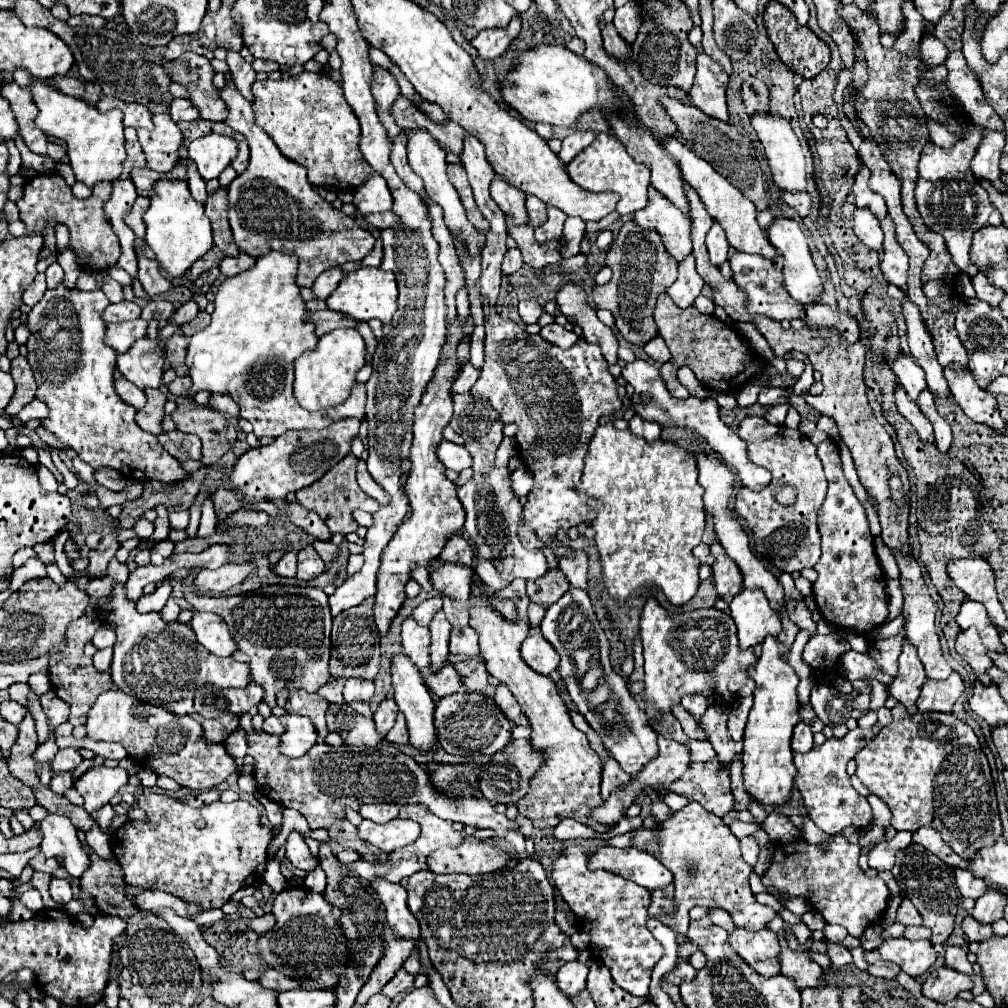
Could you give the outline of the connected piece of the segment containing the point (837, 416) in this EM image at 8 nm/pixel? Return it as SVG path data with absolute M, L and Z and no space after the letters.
M759 316L759 320L751 322L759 334L763 334L763 338L769 342L769 346L773 348L775 356L783 356L791 350L803 352L815 370L819 370L823 374L823 394L821 396L807 396L807 404L811 404L819 414L825 414L829 418L833 418L841 430L841 438L847 444L849 452L853 454L853 462L859 474L861 484L865 486L865 490L871 494L871 498L877 502L877 514L879 514L879 522L883 528L883 544L889 550L897 550L901 554L909 554L909 538L907 538L907 506L899 508L893 500L891 500L891 488L887 484L887 476L891 476L891 472L895 472L901 480L903 480L903 490L905 490L905 498L909 498L909 478L905 468L901 466L899 458L895 456L895 448L893 448L893 440L891 436L885 432L885 428L877 428L873 410L867 402L867 394L865 394L865 382L863 382L863 366L865 366L865 346L863 342L855 342L851 346L841 346L841 336L835 330L811 330L807 326L803 326L801 330L783 330L779 322L775 320L767 320L767 316Z

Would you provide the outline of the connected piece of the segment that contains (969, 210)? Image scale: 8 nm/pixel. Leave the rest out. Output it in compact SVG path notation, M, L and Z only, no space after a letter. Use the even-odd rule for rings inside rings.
M973 126L971 134L963 140L959 140L949 150L943 150L943 148L935 146L933 142L927 142L921 152L919 180L917 180L917 188L915 188L915 200L917 200L923 222L927 224L929 230L939 232L945 238L945 244L953 256L953 262L959 266L961 272L967 272L969 276L977 274L975 264L971 264L971 260L969 260L973 234L979 228L985 228L989 224L995 224L995 226L1001 224L999 212L991 208L993 204L989 202L985 188L979 186L977 178L973 176L973 172L969 168L969 162L975 156L975 150L983 136L981 132L983 132L981 126ZM929 206L935 206L935 208L929 210Z

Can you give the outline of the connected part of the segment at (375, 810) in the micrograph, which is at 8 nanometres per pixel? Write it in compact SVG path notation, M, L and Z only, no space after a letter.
M365 804L363 808L359 808L359 814L371 822L385 824L397 818L399 804Z

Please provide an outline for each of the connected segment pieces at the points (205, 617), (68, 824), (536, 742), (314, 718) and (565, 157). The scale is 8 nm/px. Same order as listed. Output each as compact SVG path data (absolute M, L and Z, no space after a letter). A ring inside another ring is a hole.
M193 612L189 626L195 630L197 640L215 656L233 656L237 650L235 640L231 638L223 618L211 612Z
M49 814L43 822L39 822L43 830L41 852L51 858L63 858L63 868L71 878L79 878L89 868L89 856L83 852L83 846L77 838L77 830L67 816Z
M471 576L471 596L469 596L469 626L479 632L479 644L481 644L481 656L485 658L487 670L491 676L507 684L511 694L517 698L523 714L527 716L533 732L531 732L531 744L537 752L545 756L543 766L535 772L529 784L529 792L517 802L519 814L529 818L535 828L555 828L561 820L573 818L585 826L591 826L597 834L607 832L609 828L599 828L595 820L591 820L591 808L597 808L603 800L599 796L599 784L601 784L601 760L591 750L587 738L583 732L579 732L571 716L555 688L555 682L549 676L541 676L533 672L519 654L519 644L529 634L529 622L527 622L527 606L529 598L525 592L523 580L513 580L503 590L491 590L485 584L481 584L479 576ZM491 598L497 600L513 600L517 606L517 622L511 622L503 618L493 606Z
M303 690L289 692L289 700L285 704L285 710L289 714L301 714L301 716L311 718L311 722L313 722L321 740L325 740L325 736L329 734L329 728L325 724L327 708L329 708L329 702L325 698L321 698L319 694L303 692Z
M577 130L573 134L569 134L565 140L563 140L563 148L559 152L559 158L569 164L571 158L575 158L583 148L587 148L591 142L595 140L595 134L591 130Z

